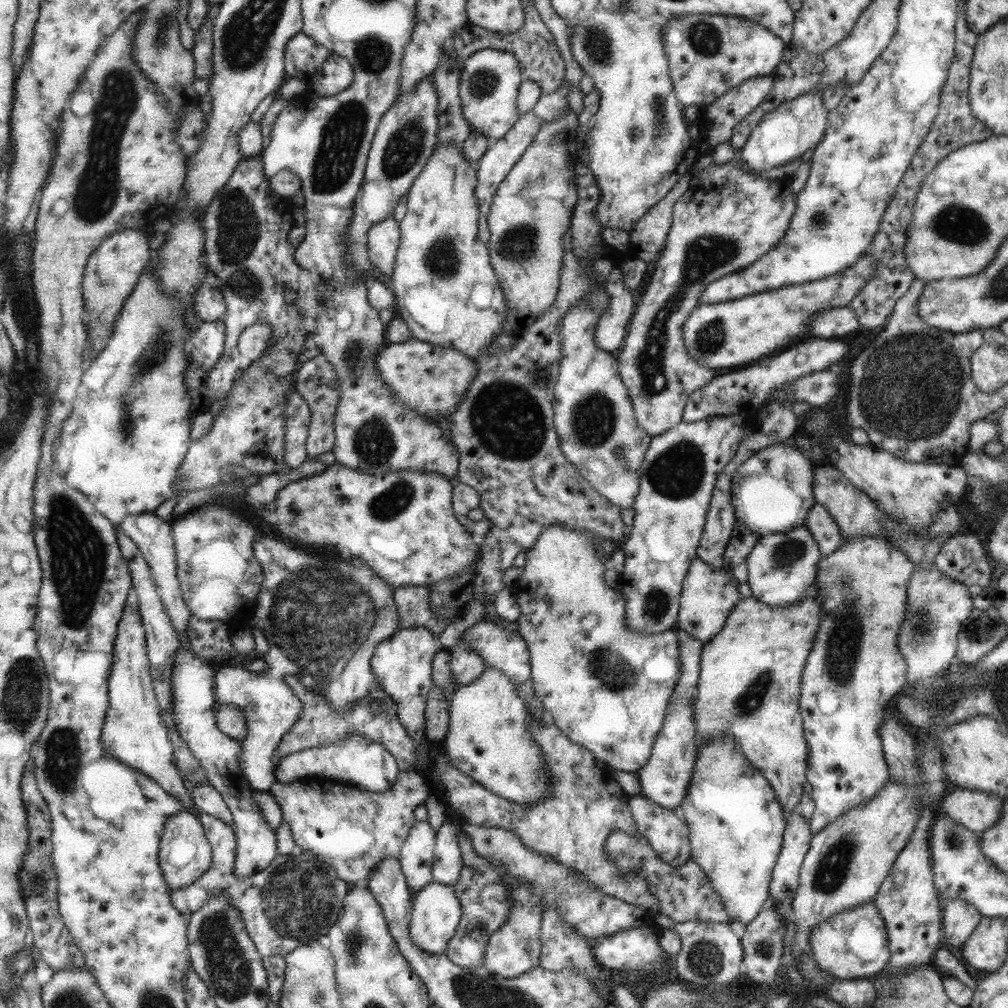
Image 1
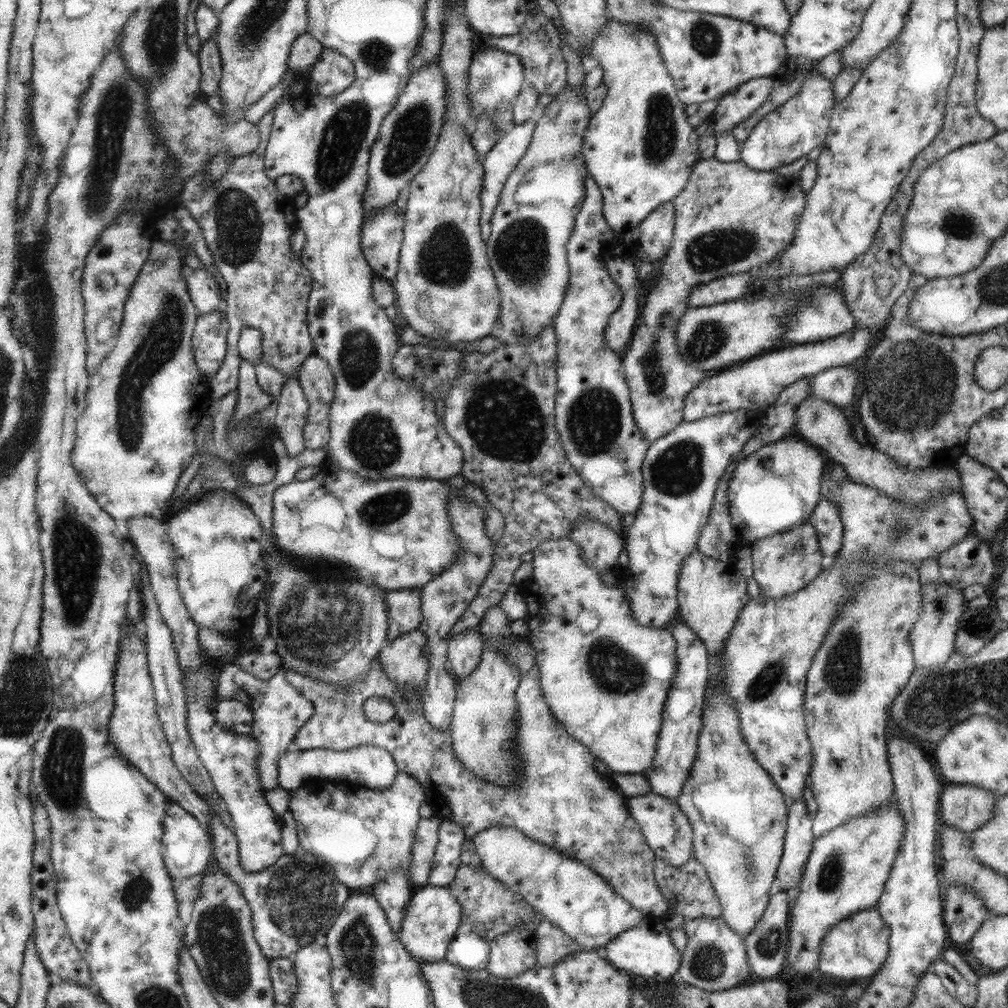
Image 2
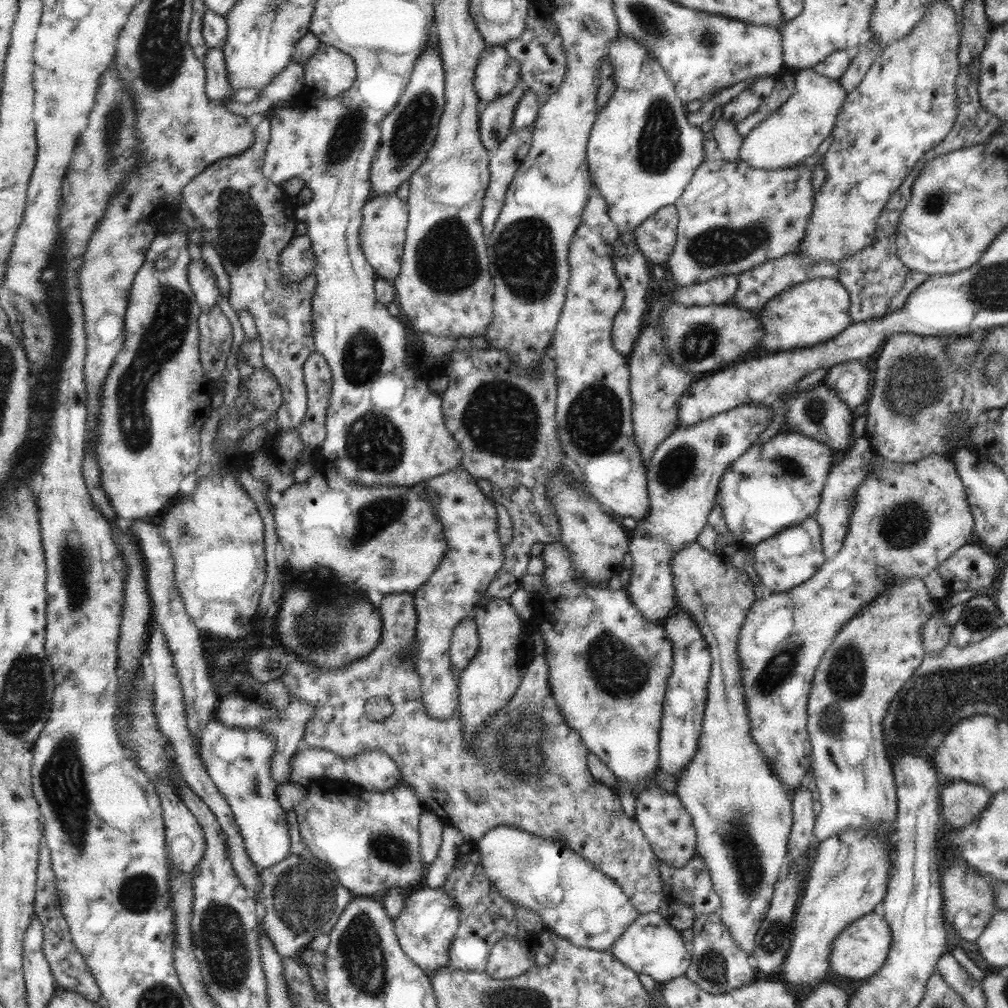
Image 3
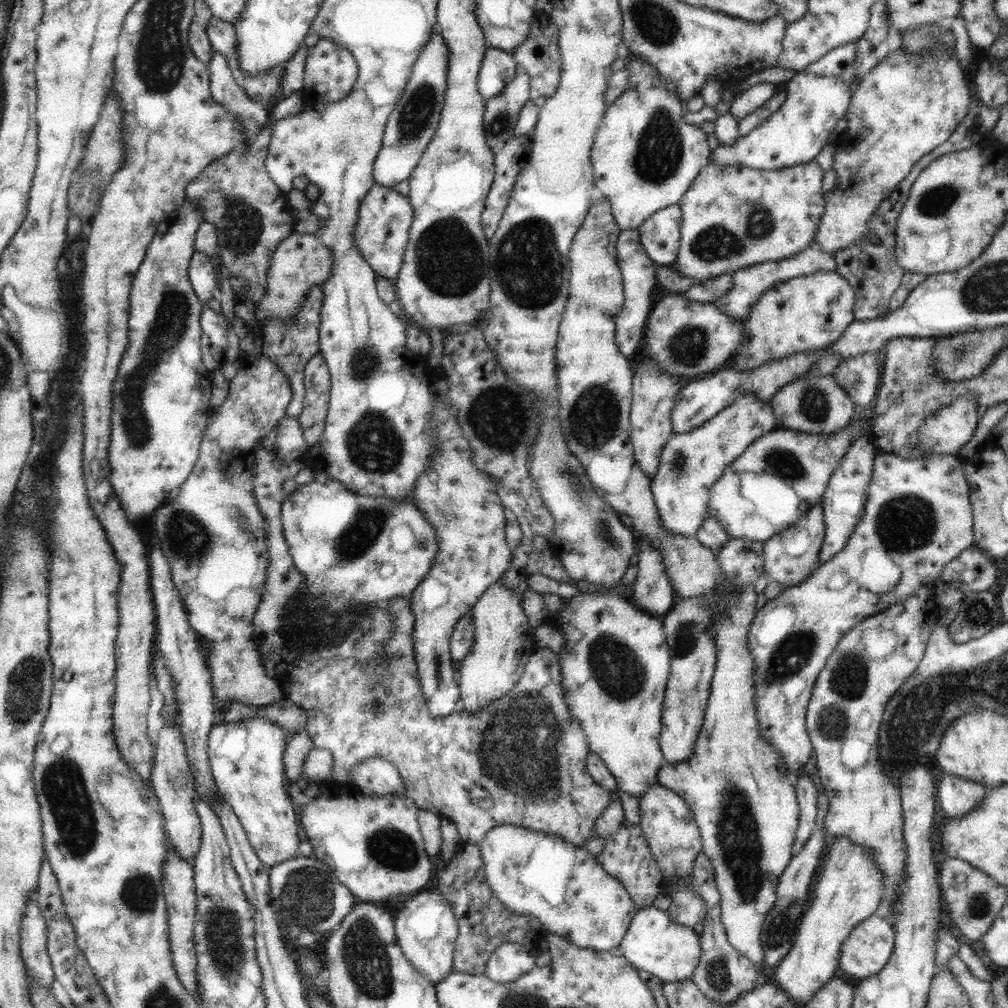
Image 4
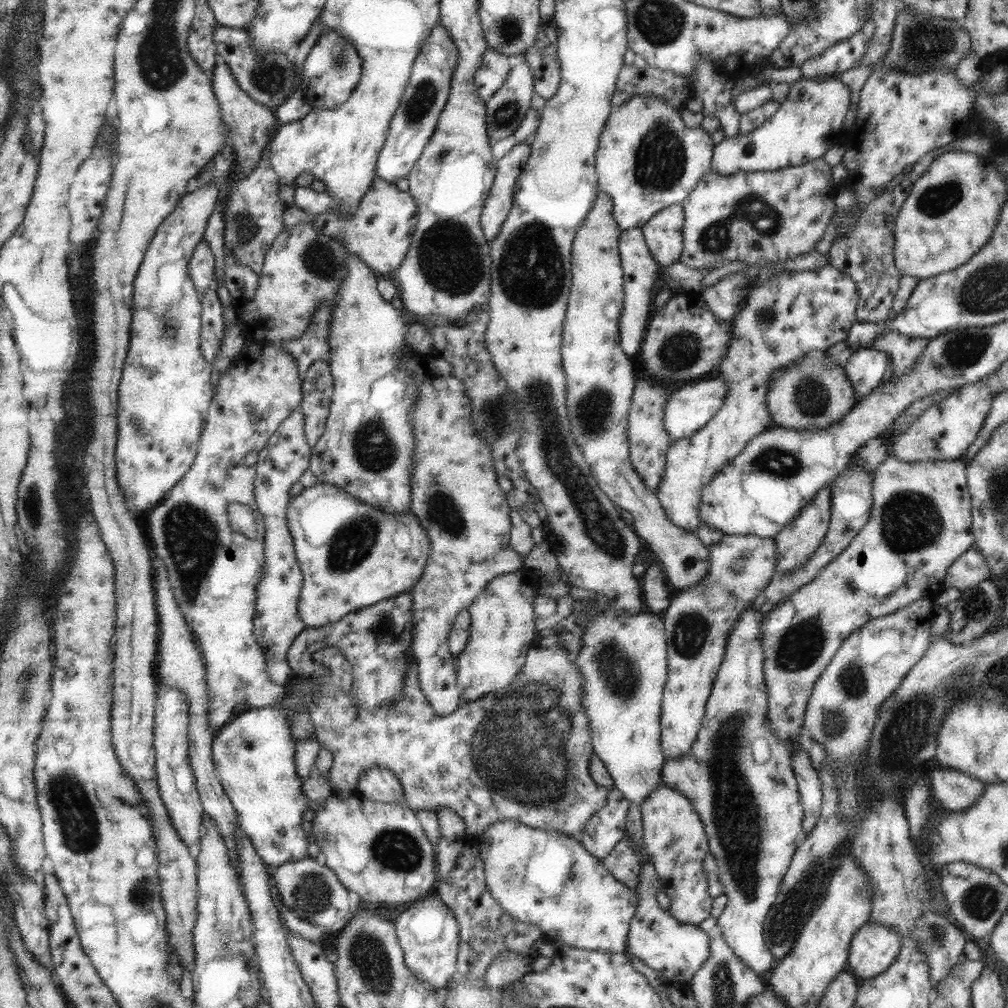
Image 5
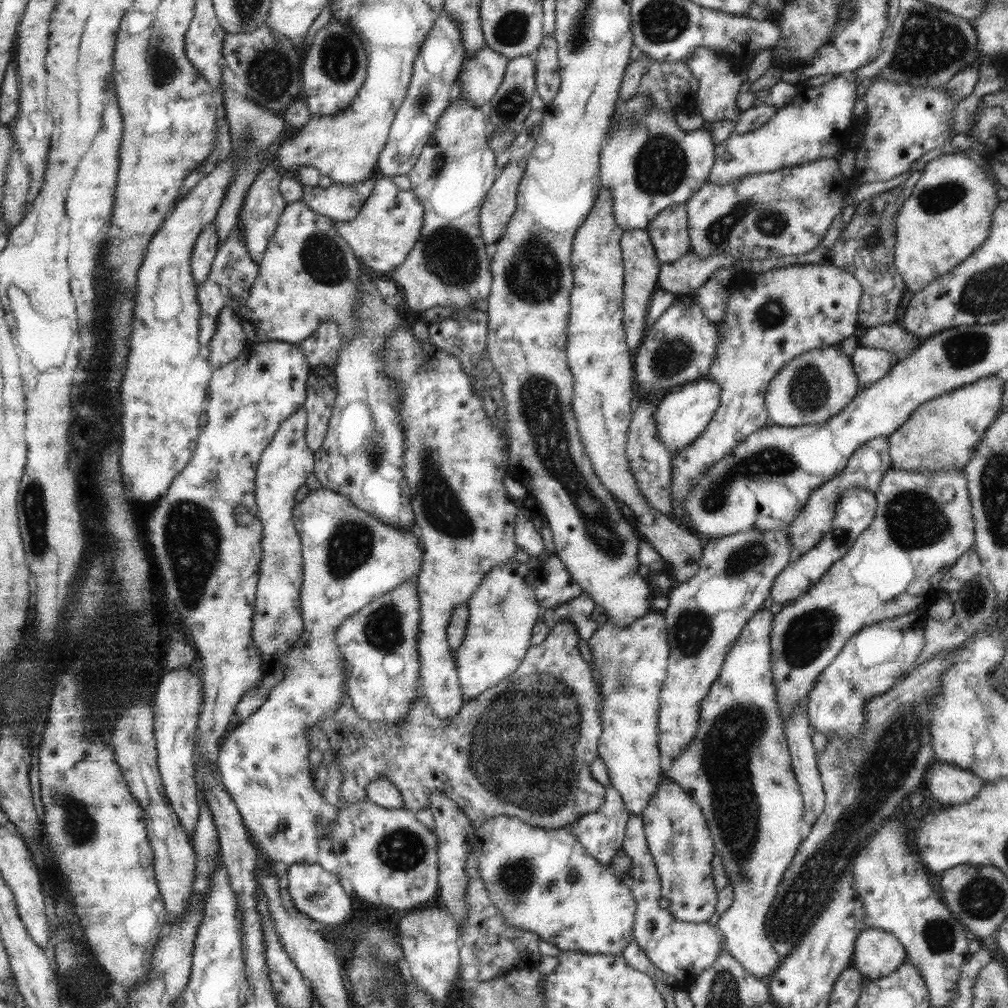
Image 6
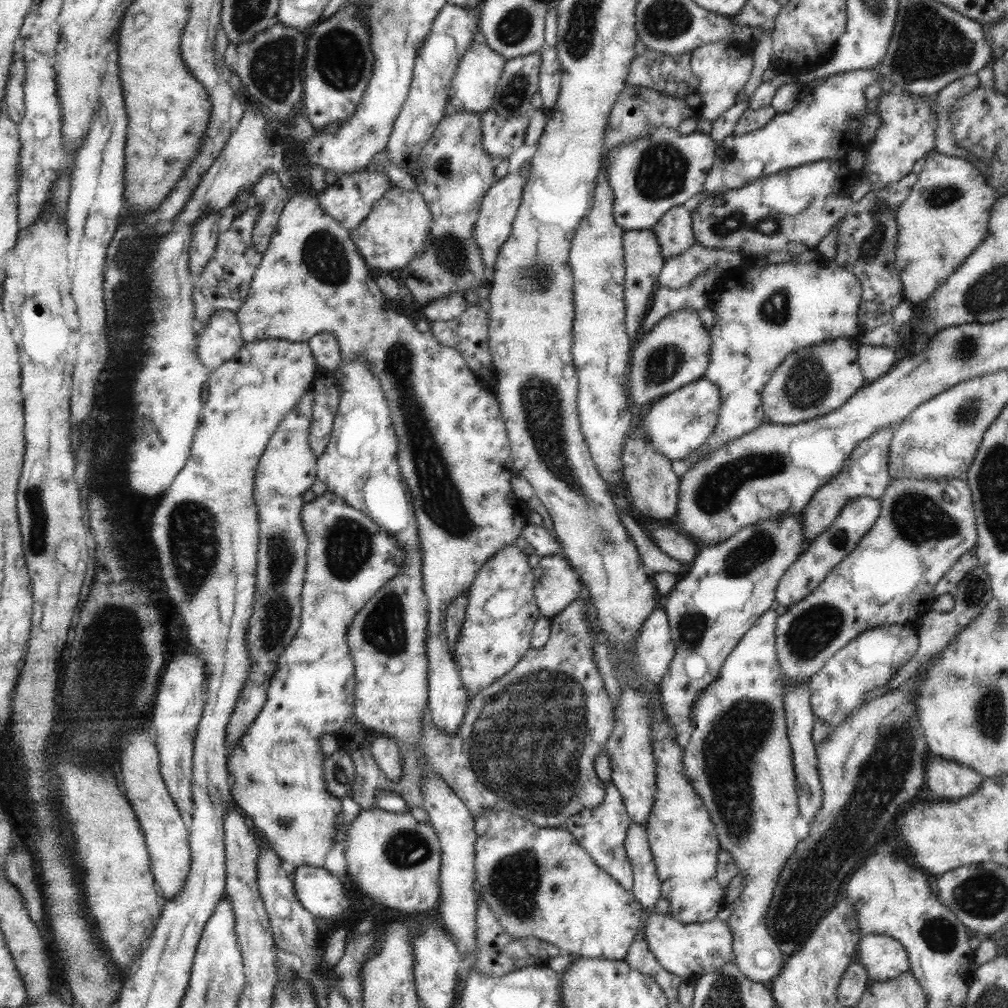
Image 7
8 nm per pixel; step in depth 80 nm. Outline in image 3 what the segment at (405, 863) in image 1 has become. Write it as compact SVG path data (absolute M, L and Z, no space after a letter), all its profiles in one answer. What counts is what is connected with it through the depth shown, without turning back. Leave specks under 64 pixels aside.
M423 810L419 819L419 838L422 861L426 868L432 864L442 844L442 820L432 812Z

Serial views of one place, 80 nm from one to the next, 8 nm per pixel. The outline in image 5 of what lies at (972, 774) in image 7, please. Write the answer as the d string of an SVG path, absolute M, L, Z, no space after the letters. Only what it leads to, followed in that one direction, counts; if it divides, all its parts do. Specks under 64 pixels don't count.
M932 765L934 772L928 776L930 792L934 798L948 811L959 812L972 807L974 802L984 793L985 783L978 779L971 778L970 775L964 774L958 770L948 769L947 767L937 767Z

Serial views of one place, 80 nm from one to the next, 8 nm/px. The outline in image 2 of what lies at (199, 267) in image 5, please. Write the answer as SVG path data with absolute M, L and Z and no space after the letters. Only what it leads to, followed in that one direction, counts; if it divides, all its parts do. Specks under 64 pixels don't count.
M188 270L185 279L190 299L199 316L218 309L223 295L212 274L204 270Z

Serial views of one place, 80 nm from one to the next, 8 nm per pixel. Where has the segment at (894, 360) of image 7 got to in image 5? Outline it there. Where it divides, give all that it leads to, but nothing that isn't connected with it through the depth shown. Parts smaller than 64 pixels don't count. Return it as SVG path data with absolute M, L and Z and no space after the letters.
M871 347L853 351L844 371L858 400L876 390L889 375L890 368L887 354Z

